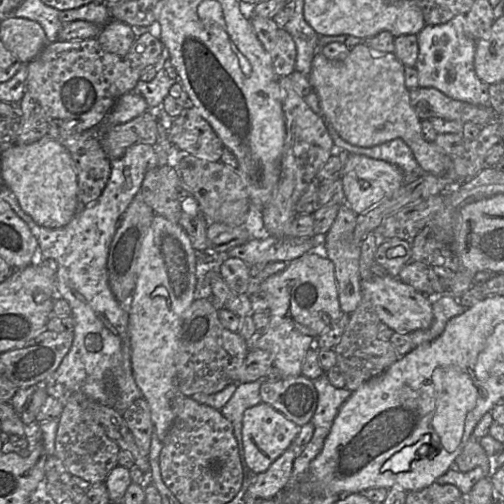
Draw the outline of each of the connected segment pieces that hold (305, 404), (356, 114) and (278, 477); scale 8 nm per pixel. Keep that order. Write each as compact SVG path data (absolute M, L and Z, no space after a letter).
M302 374L276 382L264 380L260 396L262 402L301 427L311 422L318 405L318 393L313 381Z
M362 42L350 48L342 61L332 61L322 52L316 53L308 78L319 98L326 126L332 126L345 141L368 147L401 138L409 145L423 171L442 176L452 157L423 137L421 120L411 106L409 89L405 85L404 68L394 53L373 53Z
M290 446L265 472L256 474L244 495L244 502L277 498L289 485L294 460L302 448Z

